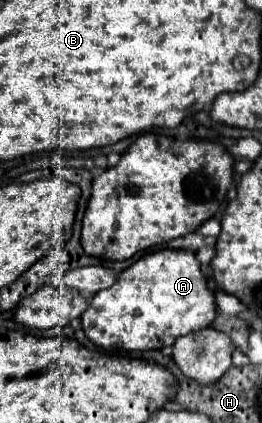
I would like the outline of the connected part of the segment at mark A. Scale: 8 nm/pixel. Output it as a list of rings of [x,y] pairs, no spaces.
[[[156,250],[118,274],[114,286],[100,290],[82,314],[86,336],[114,352],[142,352],[172,346],[176,338],[208,328],[216,318],[214,290],[200,270],[194,250]]]

